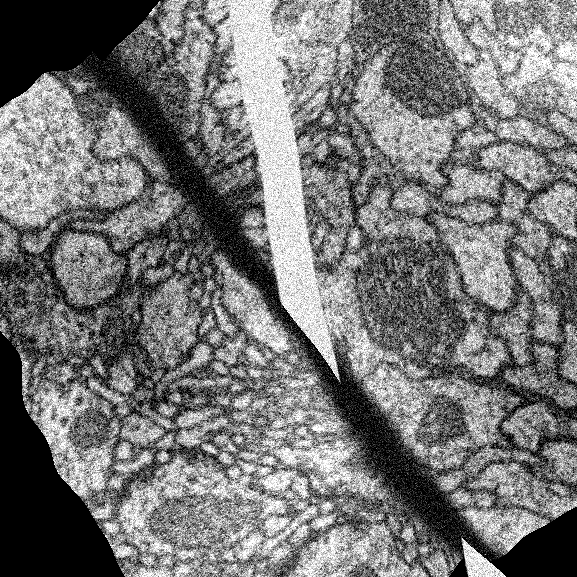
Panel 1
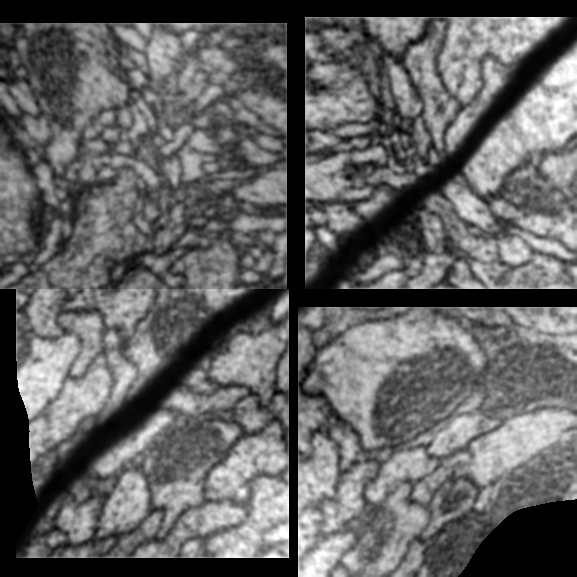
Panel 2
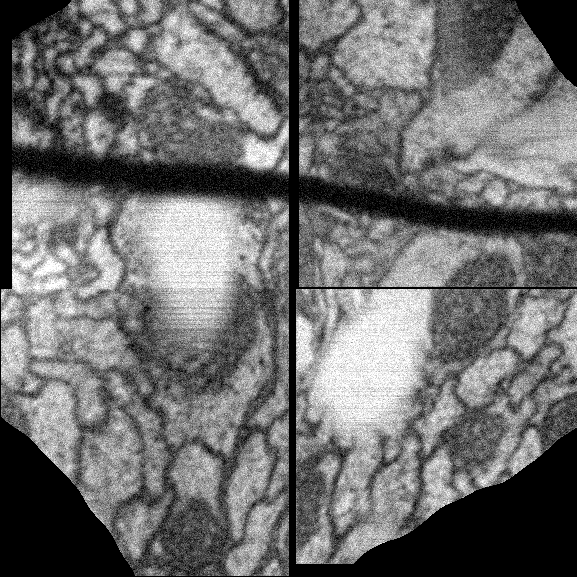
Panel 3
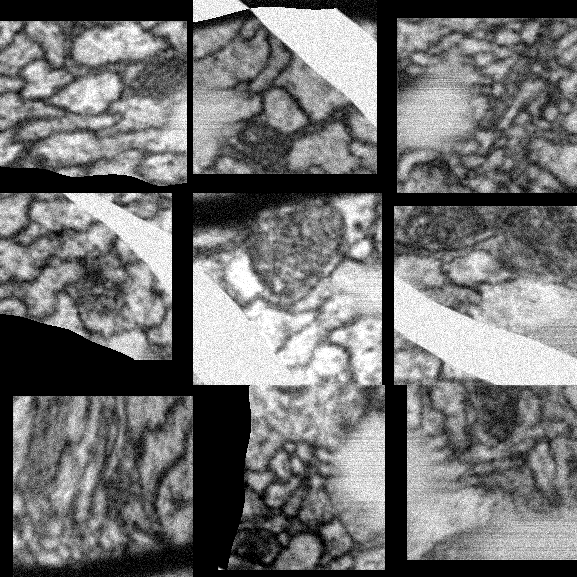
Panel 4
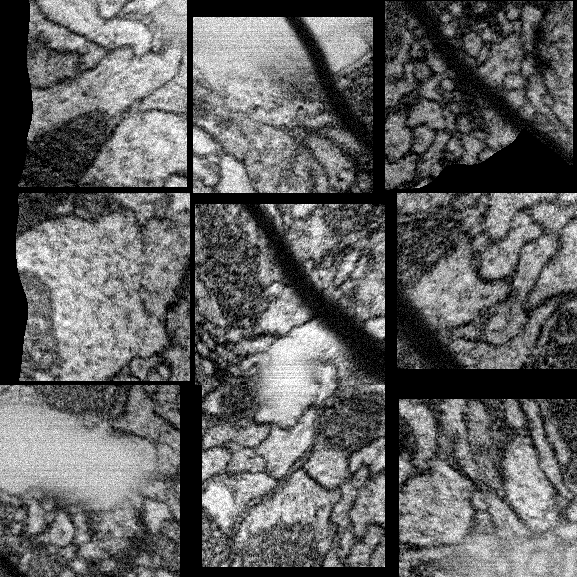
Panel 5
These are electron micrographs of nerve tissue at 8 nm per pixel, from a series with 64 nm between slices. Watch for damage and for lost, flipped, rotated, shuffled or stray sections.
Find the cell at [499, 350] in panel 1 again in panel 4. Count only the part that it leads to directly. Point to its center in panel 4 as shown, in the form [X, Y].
[291, 248]

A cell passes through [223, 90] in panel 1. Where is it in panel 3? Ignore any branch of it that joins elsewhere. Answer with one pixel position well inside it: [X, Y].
[494, 193]

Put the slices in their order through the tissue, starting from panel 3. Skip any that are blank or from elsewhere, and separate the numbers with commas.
3, 5, 4, 2, 1

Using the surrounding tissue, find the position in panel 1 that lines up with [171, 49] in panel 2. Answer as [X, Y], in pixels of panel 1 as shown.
[126, 423]

